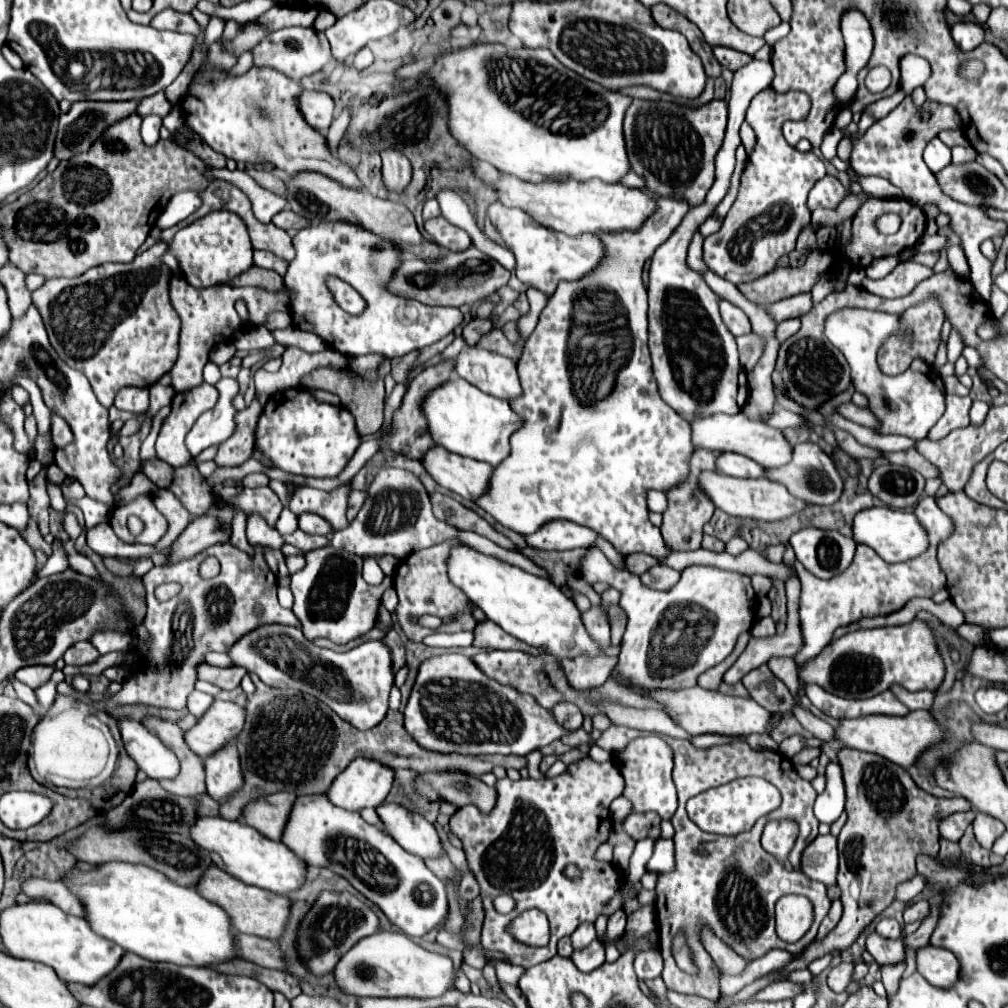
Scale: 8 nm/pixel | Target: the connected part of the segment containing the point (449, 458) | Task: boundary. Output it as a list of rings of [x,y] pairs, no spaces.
[[[441,446],[429,448],[421,458],[421,464],[439,486],[467,500],[475,500],[483,494],[493,472],[493,466],[453,454]]]

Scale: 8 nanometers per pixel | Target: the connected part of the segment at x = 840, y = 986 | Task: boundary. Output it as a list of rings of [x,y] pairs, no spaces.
[[[841,962],[837,968],[831,970],[831,974],[829,974],[829,986],[835,992],[843,992],[847,988],[847,984],[851,982],[851,974],[853,974],[853,962],[851,964]]]

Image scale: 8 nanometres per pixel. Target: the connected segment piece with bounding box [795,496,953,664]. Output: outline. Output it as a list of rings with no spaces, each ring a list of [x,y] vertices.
[[[927,496],[915,506],[915,516],[921,520],[923,528],[929,536],[929,548],[927,552],[919,554],[917,558],[888,564],[881,559],[876,552],[859,544],[855,552],[855,560],[851,566],[841,572],[839,576],[833,576],[829,580],[815,578],[813,574],[805,572],[801,564],[795,564],[795,570],[801,576],[801,630],[803,630],[803,650],[795,654],[795,662],[803,664],[803,660],[809,660],[817,656],[833,638],[833,632],[841,626],[849,626],[851,622],[857,622],[861,618],[875,618],[875,616],[887,616],[891,612],[901,610],[911,598],[931,598],[935,592],[939,592],[945,586],[945,574],[941,572],[937,564],[937,544],[949,536],[953,530],[953,520],[937,508],[935,498]]]

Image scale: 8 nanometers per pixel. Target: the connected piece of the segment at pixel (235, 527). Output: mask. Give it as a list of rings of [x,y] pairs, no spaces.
[[[241,510],[235,512],[232,522],[232,535],[230,537],[230,542],[252,556],[254,554],[254,549],[246,538],[246,519],[247,516],[245,516]]]

